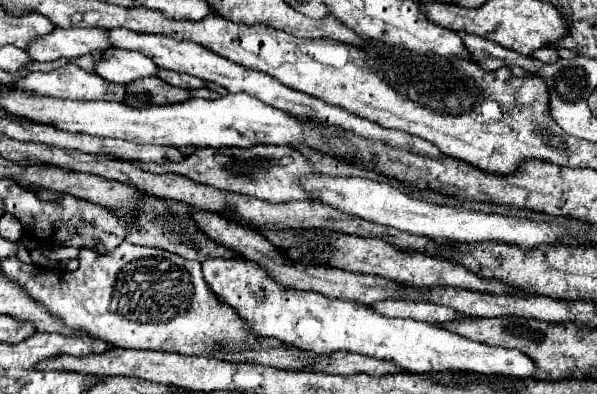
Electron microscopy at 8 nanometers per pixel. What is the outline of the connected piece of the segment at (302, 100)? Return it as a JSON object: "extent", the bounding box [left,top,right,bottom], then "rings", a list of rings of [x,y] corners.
{"extent":[108,27,440,157],"rings":[[[116,27],[116,29],[110,29],[108,31],[108,39],[110,39],[110,45],[118,47],[118,49],[130,49],[130,51],[140,51],[144,53],[146,57],[150,57],[158,67],[162,69],[172,69],[176,73],[188,73],[192,77],[198,77],[198,79],[204,79],[204,81],[214,81],[218,85],[222,85],[224,89],[228,89],[230,93],[248,93],[260,101],[264,101],[266,105],[272,105],[280,111],[286,111],[290,115],[296,115],[296,117],[310,117],[310,119],[316,119],[320,123],[326,123],[326,125],[334,125],[334,127],[342,127],[346,131],[354,131],[356,135],[364,135],[364,139],[380,139],[392,147],[402,147],[402,149],[412,149],[414,153],[424,153],[424,155],[430,155],[430,157],[440,157],[440,149],[420,137],[414,137],[414,135],[406,135],[406,133],[400,133],[400,131],[394,131],[394,129],[384,129],[376,123],[370,123],[368,119],[362,119],[358,115],[352,115],[350,111],[344,111],[342,107],[334,107],[334,105],[328,105],[316,97],[310,97],[306,93],[300,93],[300,91],[294,91],[286,85],[280,85],[280,81],[276,81],[274,77],[270,75],[264,75],[260,71],[252,71],[252,69],[246,69],[242,65],[236,65],[232,61],[226,61],[226,57],[220,57],[216,53],[212,53],[210,49],[198,45],[198,43],[192,43],[192,41],[176,41],[172,37],[164,37],[164,35],[150,35],[150,33],[134,33],[130,29],[124,29],[124,27]]]}

